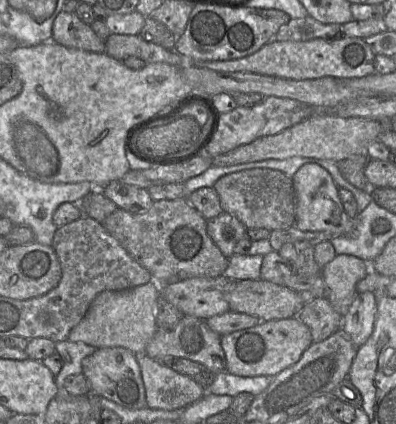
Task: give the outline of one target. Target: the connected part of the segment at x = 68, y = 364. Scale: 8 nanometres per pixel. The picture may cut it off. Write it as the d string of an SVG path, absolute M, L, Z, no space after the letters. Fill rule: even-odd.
M70 340L55 342L55 351L62 357L63 366L60 372L54 376L58 388L57 395L60 398L68 398L71 395L64 389L64 380L70 375L82 373L82 361L93 354L97 348L84 342L71 342Z

